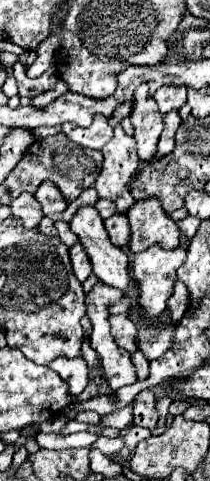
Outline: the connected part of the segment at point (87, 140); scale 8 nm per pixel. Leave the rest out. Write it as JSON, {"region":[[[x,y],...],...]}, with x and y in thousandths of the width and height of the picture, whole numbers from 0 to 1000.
{"region":[[[462,239],[414,268],[367,264],[348,256],[300,256],[290,264],[300,264],[300,277],[348,297],[367,297],[386,306],[424,306],[424,310],[481,310],[538,281],[538,264],[519,260],[510,243],[490,243],[490,239]]]}

